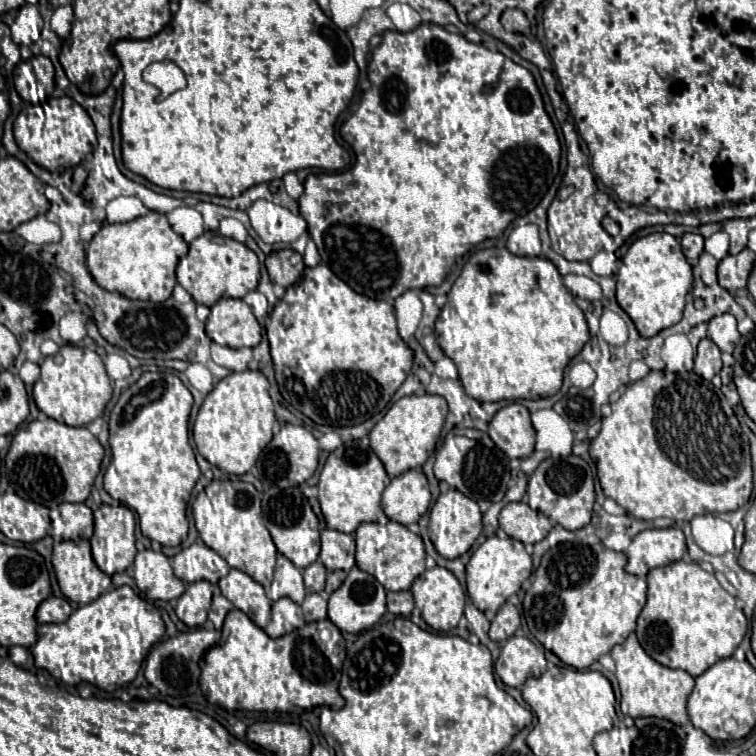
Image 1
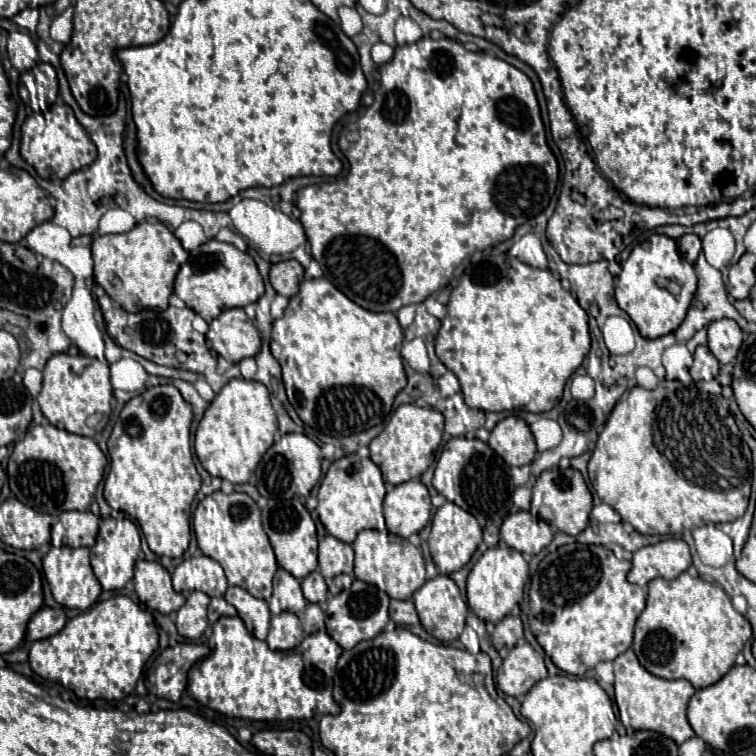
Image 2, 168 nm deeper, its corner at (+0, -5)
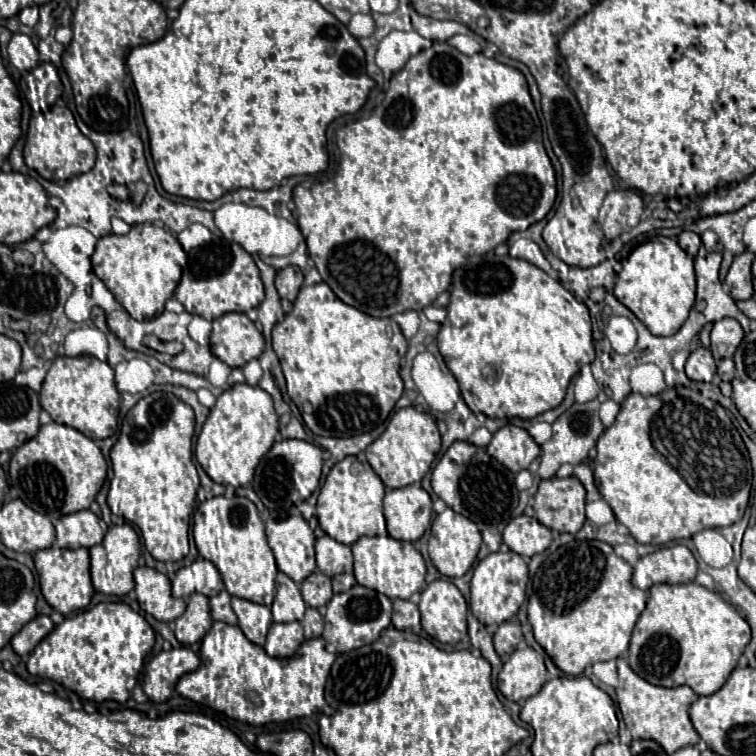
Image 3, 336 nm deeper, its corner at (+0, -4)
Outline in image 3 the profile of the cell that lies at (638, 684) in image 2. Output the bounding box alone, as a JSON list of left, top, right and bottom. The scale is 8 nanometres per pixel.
[618,658,700,754]

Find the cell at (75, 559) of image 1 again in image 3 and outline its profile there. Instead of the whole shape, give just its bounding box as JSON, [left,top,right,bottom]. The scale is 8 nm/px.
[34,546,94,614]

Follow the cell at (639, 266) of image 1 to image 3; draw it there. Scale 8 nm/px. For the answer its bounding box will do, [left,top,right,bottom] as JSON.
[614,236,696,336]

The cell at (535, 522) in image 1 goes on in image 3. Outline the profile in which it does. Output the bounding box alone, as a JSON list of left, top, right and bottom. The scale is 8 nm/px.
[504,514,552,556]

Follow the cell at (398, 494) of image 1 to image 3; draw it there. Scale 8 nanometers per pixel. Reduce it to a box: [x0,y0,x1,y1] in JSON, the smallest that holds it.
[384,484,432,542]

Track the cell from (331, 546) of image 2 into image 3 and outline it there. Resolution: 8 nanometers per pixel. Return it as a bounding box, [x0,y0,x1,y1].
[316,536,352,578]

